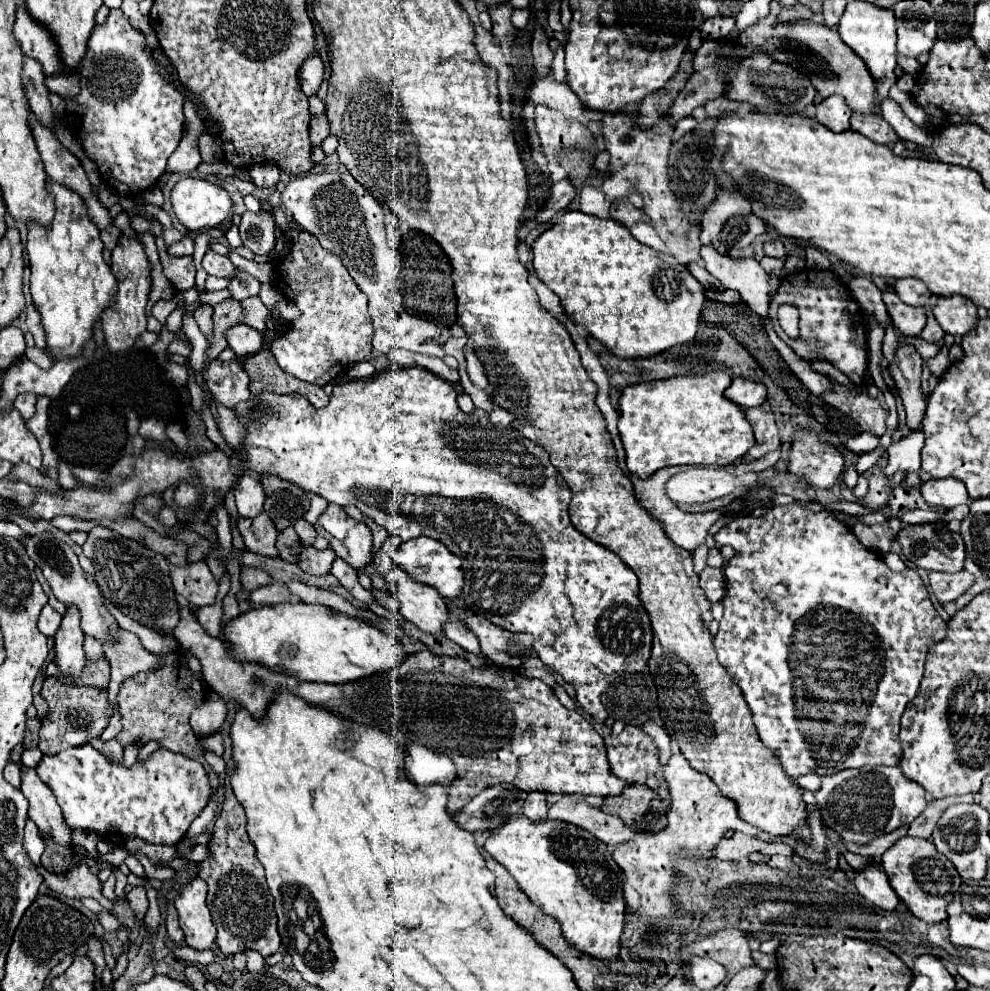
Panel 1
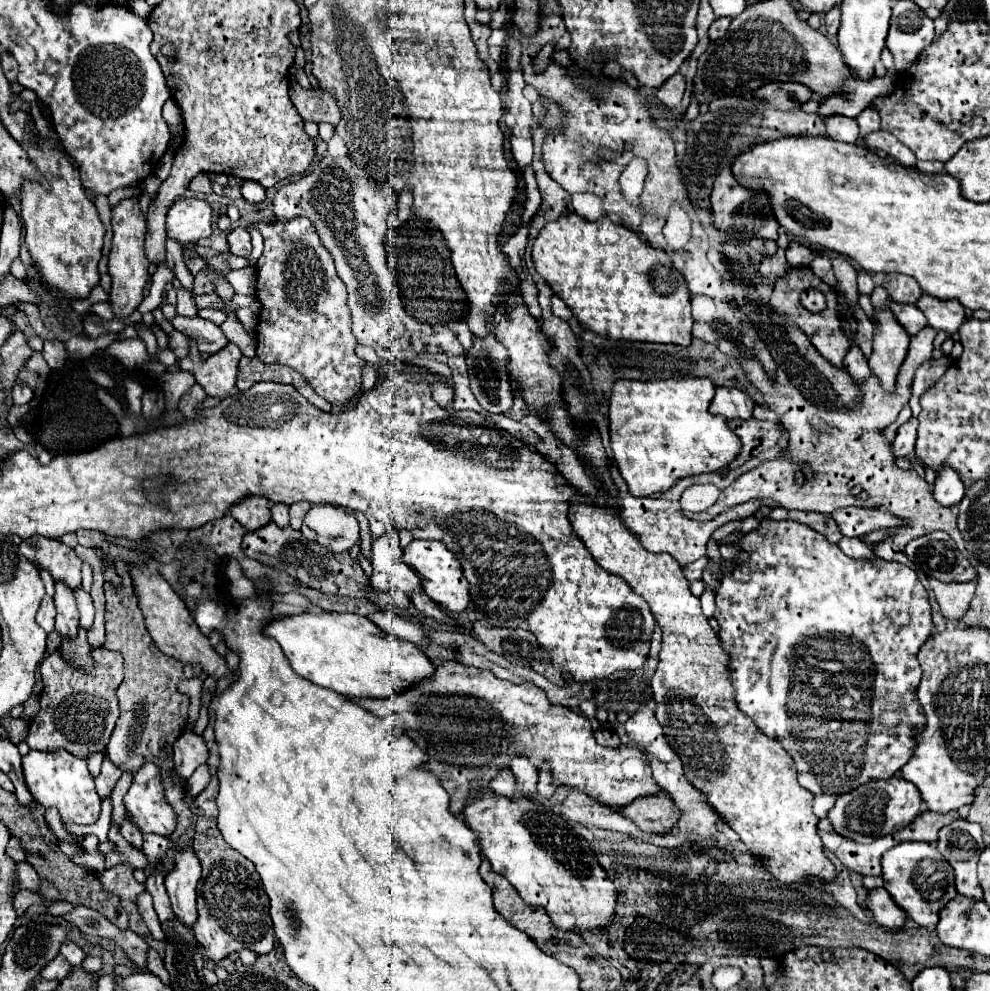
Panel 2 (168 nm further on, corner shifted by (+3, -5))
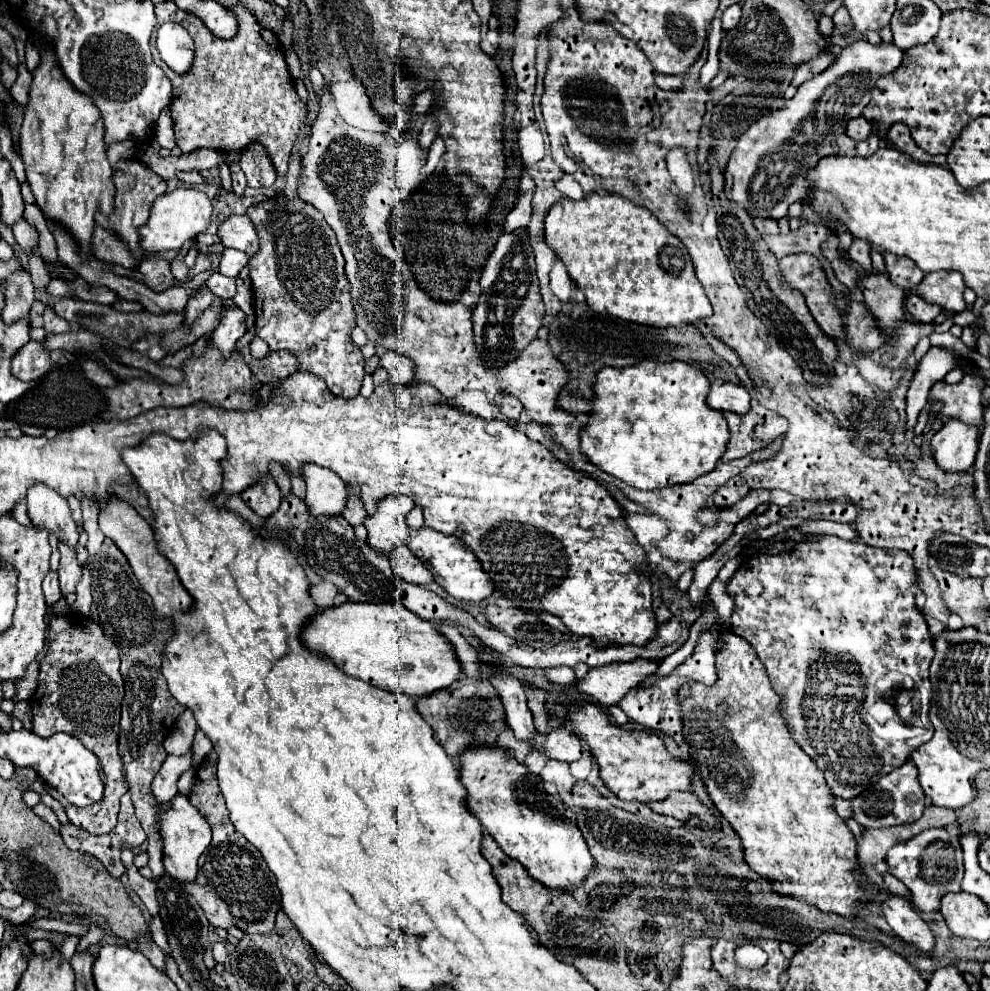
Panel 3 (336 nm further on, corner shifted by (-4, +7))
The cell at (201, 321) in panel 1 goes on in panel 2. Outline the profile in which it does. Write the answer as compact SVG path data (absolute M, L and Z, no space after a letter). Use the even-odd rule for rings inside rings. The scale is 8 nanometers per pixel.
M184 288L178 290L178 304L176 304L176 308L178 308L178 314L186 316L186 318L194 318L198 314L198 308L196 308L196 304L192 300L192 294L188 290L184 290Z

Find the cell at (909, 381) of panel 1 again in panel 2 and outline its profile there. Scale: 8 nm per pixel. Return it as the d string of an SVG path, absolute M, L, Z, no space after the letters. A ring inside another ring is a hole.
M890 310L874 312L874 352L868 358L872 374L880 380L882 388L888 392L896 390L896 376L908 354L910 336L896 322Z

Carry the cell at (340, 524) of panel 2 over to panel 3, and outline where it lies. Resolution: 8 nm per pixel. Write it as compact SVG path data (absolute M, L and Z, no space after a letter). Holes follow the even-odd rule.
M303 466L303 480L307 484L307 494L303 502L307 504L309 514L319 516L341 516L347 504L345 482L331 470L323 466Z

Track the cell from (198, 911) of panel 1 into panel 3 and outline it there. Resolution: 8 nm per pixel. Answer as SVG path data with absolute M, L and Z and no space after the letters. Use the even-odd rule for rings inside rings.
M175 794L169 810L159 816L159 832L163 838L163 866L167 874L171 874L179 882L193 882L197 876L197 858L211 842L211 826L207 820L191 806L189 798L183 794Z

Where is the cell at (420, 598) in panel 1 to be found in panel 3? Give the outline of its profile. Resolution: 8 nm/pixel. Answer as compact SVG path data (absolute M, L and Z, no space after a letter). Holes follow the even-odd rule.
M391 496L379 500L375 514L367 516L365 520L365 526L369 530L367 542L381 554L387 554L397 544L407 542L409 528L405 516L411 508L413 502L407 496Z

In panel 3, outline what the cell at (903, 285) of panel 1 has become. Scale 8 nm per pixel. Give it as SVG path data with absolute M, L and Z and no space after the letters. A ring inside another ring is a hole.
M885 252L885 266L887 266L887 272L891 276L891 282L901 286L901 288L915 288L925 272L917 268L915 262L911 262L911 258L905 258L905 256L897 256L897 254L891 254L891 252Z

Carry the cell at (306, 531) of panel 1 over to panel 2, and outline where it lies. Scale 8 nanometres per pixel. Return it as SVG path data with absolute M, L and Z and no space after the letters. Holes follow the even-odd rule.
M308 502L292 504L292 506L290 506L290 526L296 528L296 530L300 530L302 520L304 520L304 516L306 516L308 510L310 510L310 504L308 504Z

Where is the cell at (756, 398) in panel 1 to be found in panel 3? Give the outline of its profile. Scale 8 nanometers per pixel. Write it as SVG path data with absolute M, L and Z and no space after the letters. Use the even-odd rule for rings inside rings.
M713 380L711 390L707 394L707 406L719 412L735 412L745 414L751 408L751 396L741 384Z

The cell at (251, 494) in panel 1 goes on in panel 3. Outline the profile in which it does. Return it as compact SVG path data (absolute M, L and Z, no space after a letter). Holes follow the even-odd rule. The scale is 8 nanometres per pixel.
M267 476L267 478L261 478L259 482L255 482L255 486L243 490L241 498L251 510L255 510L259 516L267 518L281 504L281 490L273 482L273 478Z

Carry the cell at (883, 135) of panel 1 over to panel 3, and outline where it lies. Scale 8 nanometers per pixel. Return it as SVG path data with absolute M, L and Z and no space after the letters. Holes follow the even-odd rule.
M897 124L897 126L891 126L889 132L887 132L887 140L903 154L907 154L909 158L913 158L915 162L919 164L931 164L931 156L923 150L919 150L919 146L915 146L915 142L911 140L911 134L907 132L907 126L903 124Z

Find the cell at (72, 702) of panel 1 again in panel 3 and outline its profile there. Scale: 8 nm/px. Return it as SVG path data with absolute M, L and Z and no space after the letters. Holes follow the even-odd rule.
M75 612L67 616L49 616L49 650L39 668L37 690L29 700L33 712L33 732L41 738L49 738L57 732L81 738L83 746L93 750L101 760L105 772L105 796L87 808L77 808L69 804L55 788L45 786L45 790L63 804L71 824L97 836L115 828L119 798L127 792L127 778L123 778L123 762L117 750L123 700L123 678L119 664L119 648L103 634L93 618Z

